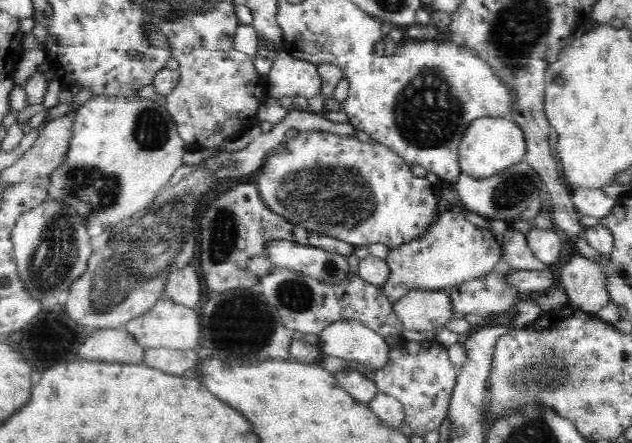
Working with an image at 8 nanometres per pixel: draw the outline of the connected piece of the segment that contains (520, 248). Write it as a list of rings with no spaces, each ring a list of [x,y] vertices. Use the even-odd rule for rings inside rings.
[[[511,227],[503,236],[507,251],[503,253],[502,260],[510,267],[520,271],[549,271],[551,267],[537,263],[527,245],[526,234]]]

